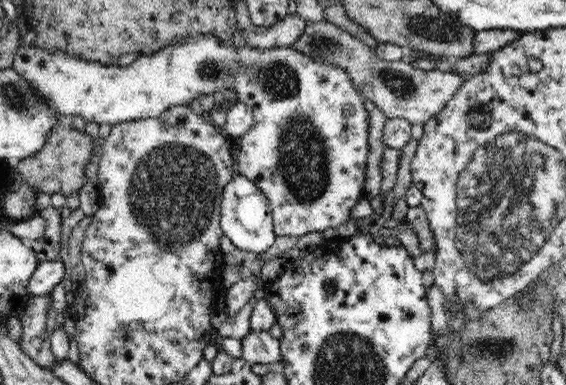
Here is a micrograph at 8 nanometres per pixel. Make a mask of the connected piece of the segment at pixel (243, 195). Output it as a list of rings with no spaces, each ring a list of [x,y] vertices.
[[[235,174],[224,187],[220,216],[223,233],[230,238],[234,246],[248,252],[249,256],[253,257],[266,252],[276,240],[269,200],[258,186],[245,176]]]

